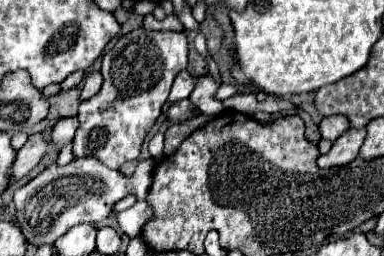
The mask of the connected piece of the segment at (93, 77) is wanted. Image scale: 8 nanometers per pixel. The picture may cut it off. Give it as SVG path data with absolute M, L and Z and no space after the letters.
M88 72L86 80L84 80L84 88L82 88L82 100L88 100L92 98L102 86L102 74L100 72Z

